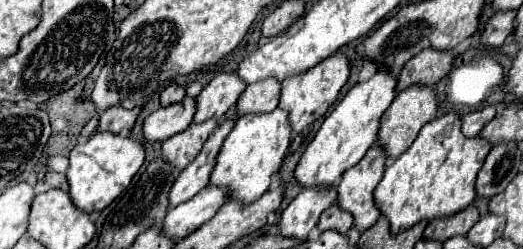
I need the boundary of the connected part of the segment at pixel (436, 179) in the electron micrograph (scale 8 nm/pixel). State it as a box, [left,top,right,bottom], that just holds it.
[374,111,490,233]

